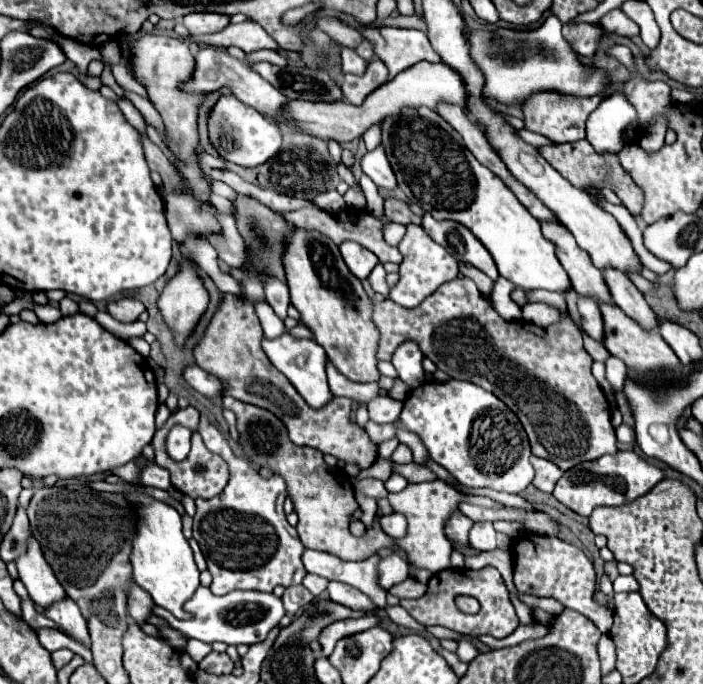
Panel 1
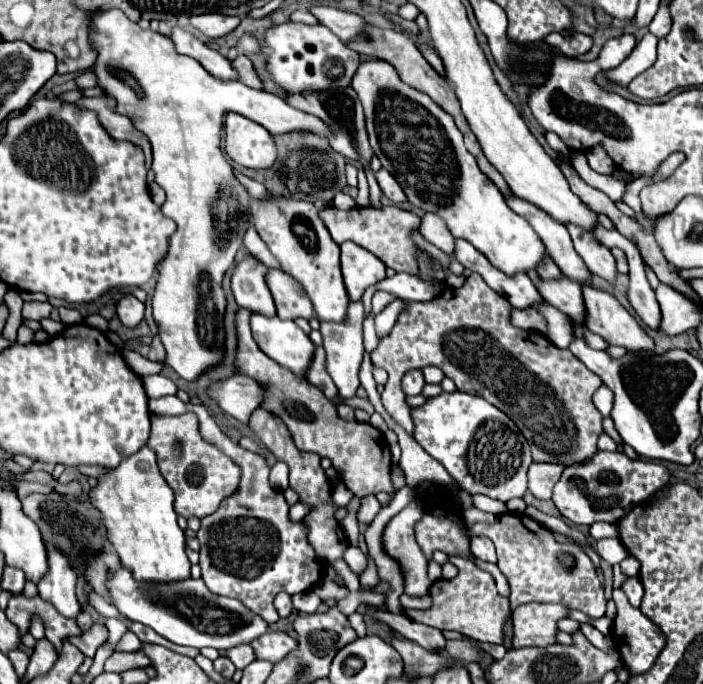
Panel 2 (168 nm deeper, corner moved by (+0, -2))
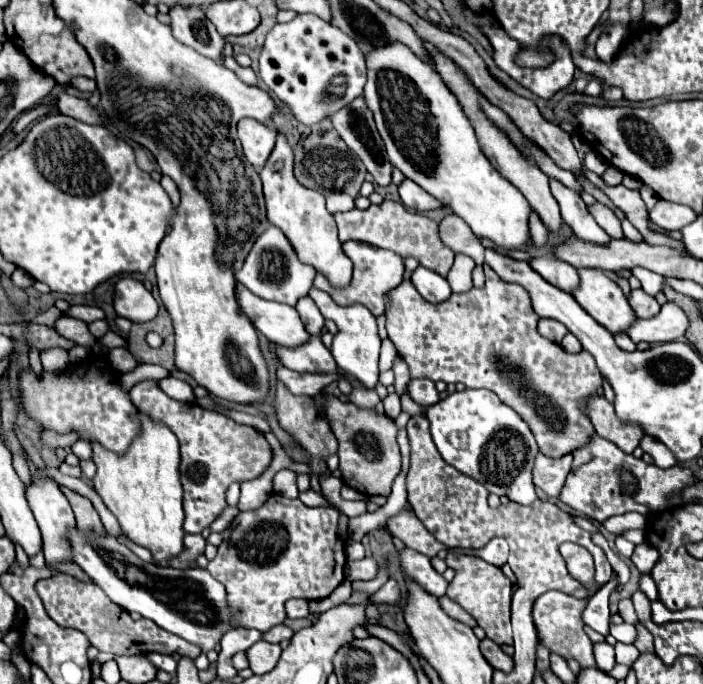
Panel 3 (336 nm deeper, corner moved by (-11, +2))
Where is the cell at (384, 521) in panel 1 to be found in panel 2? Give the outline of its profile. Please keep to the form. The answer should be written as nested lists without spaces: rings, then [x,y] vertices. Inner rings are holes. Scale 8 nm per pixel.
[[[413,499],[401,513],[397,513],[395,519],[387,523],[383,535],[383,551],[389,553],[389,557],[403,567],[403,593],[411,597],[427,595],[433,583],[427,575],[428,560],[425,559],[413,535],[413,525],[421,517],[423,505],[417,499]]]

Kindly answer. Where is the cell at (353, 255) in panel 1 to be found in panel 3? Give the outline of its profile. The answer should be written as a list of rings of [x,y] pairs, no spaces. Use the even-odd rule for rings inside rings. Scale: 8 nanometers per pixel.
[[[348,241],[344,243],[344,253],[352,259],[354,263],[354,277],[352,277],[352,283],[342,289],[342,291],[332,291],[328,281],[318,275],[314,279],[314,285],[318,285],[318,289],[326,291],[332,295],[332,299],[338,303],[338,305],[354,305],[354,303],[362,303],[366,305],[376,317],[384,311],[384,303],[382,303],[382,295],[388,291],[388,289],[394,289],[402,283],[402,277],[404,277],[404,261],[402,257],[398,257],[396,253],[392,251],[386,251],[386,249],[380,249],[380,247],[374,247],[374,245],[368,245],[368,243],[356,243],[356,241]]]

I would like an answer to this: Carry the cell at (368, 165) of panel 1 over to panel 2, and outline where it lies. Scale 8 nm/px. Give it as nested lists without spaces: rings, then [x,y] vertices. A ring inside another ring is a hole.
[[[381,169],[379,173],[375,173],[375,177],[377,177],[379,187],[381,187],[381,191],[383,191],[383,195],[385,195],[387,199],[391,199],[393,203],[403,203],[403,201],[407,201],[407,197],[405,197],[405,193],[401,191],[399,183],[397,183],[385,169]]]

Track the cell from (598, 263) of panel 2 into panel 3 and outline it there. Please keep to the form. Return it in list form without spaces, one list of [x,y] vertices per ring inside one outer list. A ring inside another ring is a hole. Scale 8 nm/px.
[[[550,179],[550,189],[552,189],[554,199],[560,205],[562,219],[572,227],[572,231],[578,239],[596,243],[596,245],[608,245],[608,241],[612,241],[612,237],[594,221],[594,217],[590,215],[590,211],[580,195],[570,191],[556,179]]]

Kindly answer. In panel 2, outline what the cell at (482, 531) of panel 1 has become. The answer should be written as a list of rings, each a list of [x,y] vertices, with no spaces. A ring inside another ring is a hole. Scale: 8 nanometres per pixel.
[[[475,537],[471,541],[471,553],[481,559],[481,561],[489,561],[489,563],[497,563],[495,557],[495,545],[493,541],[489,541],[487,537]]]

